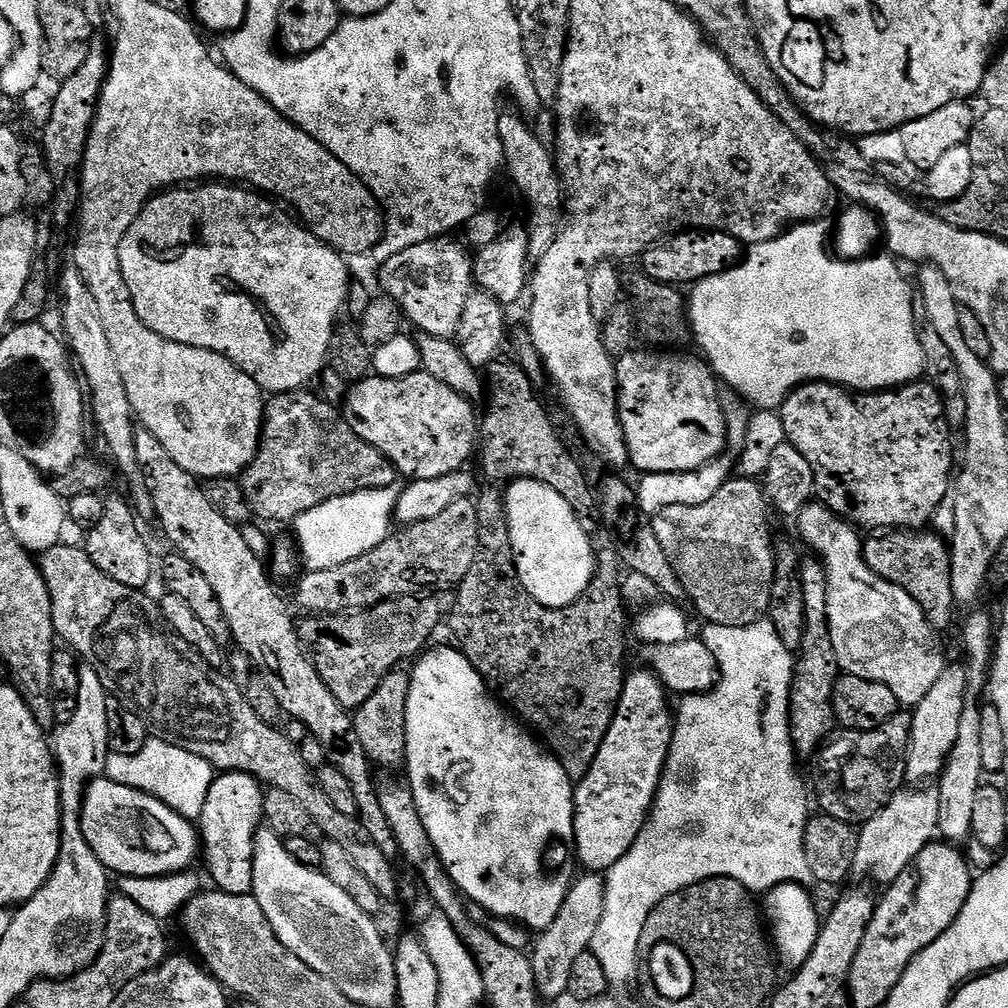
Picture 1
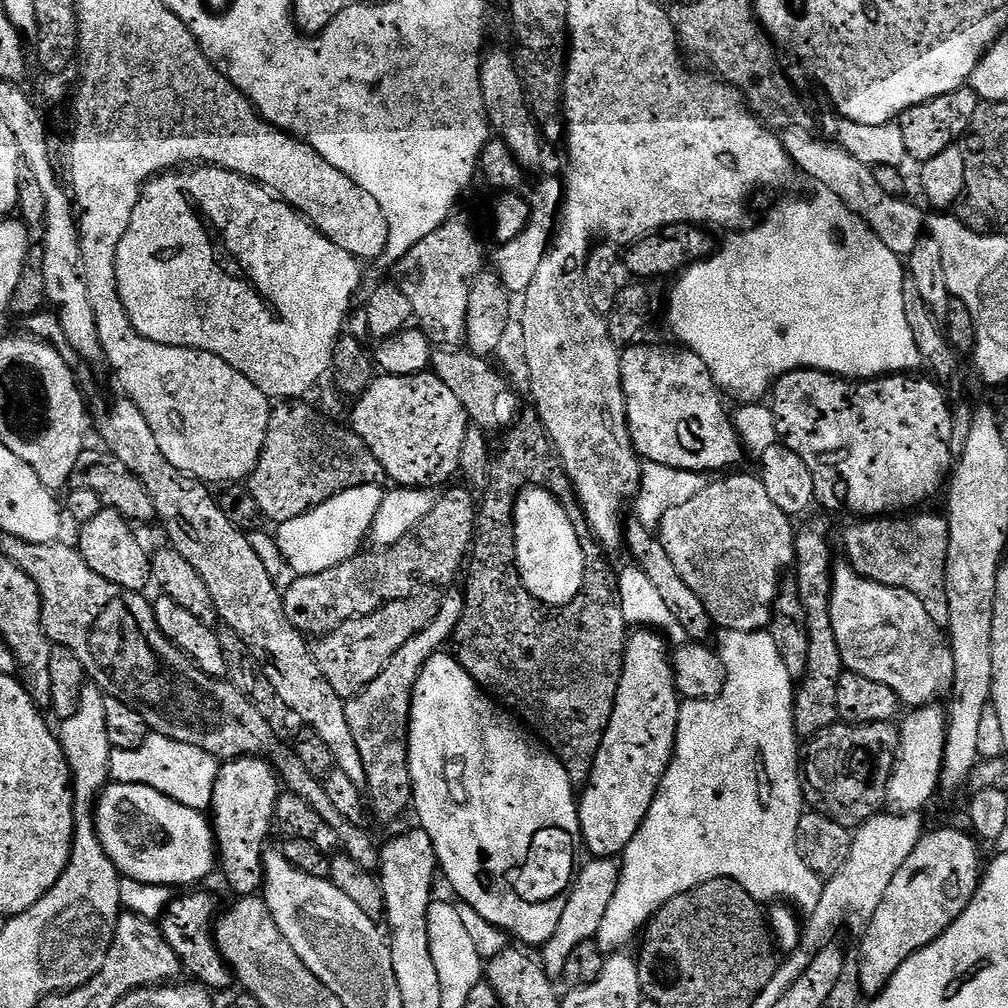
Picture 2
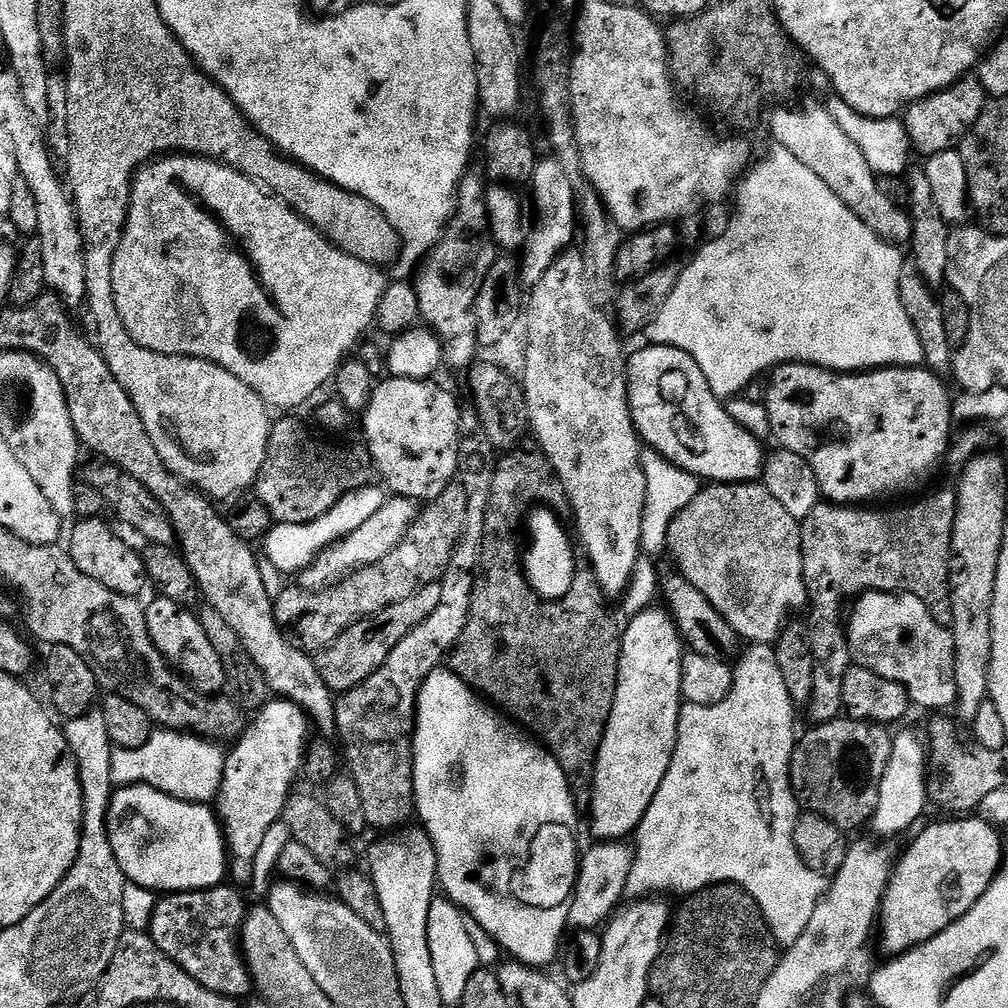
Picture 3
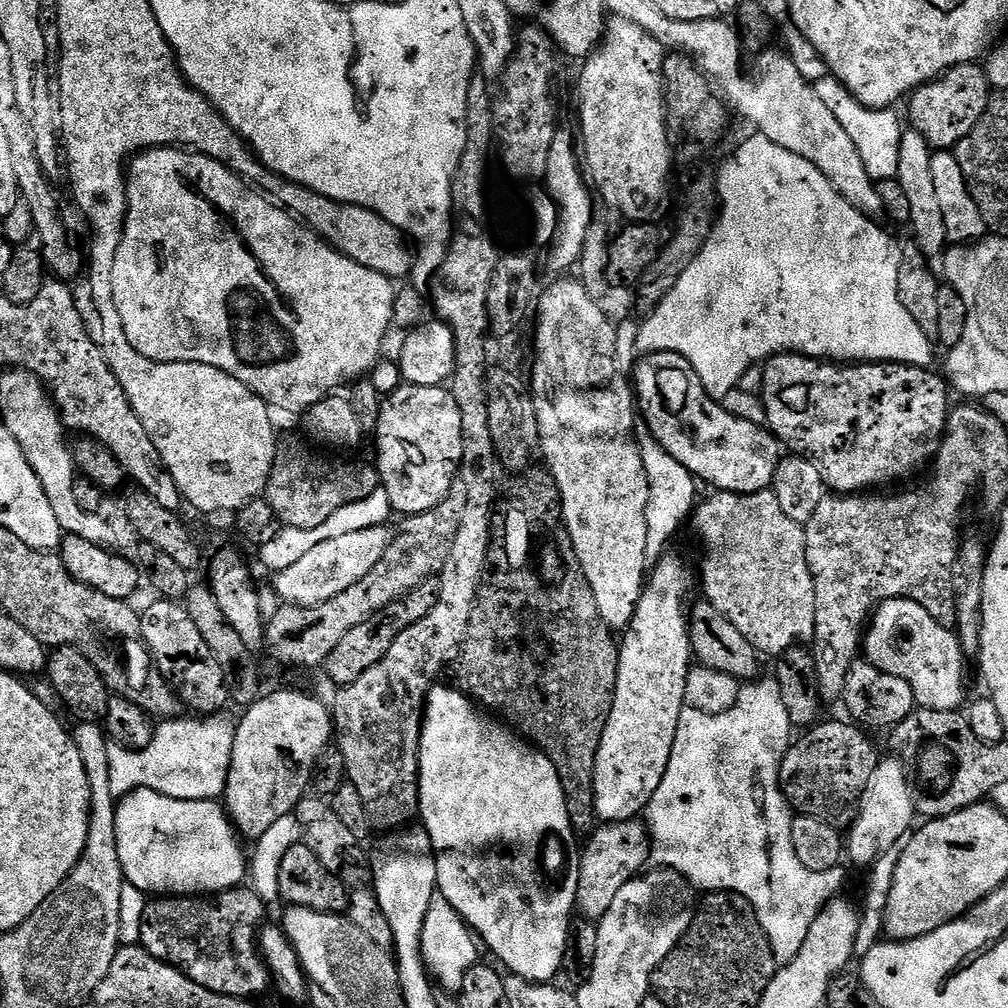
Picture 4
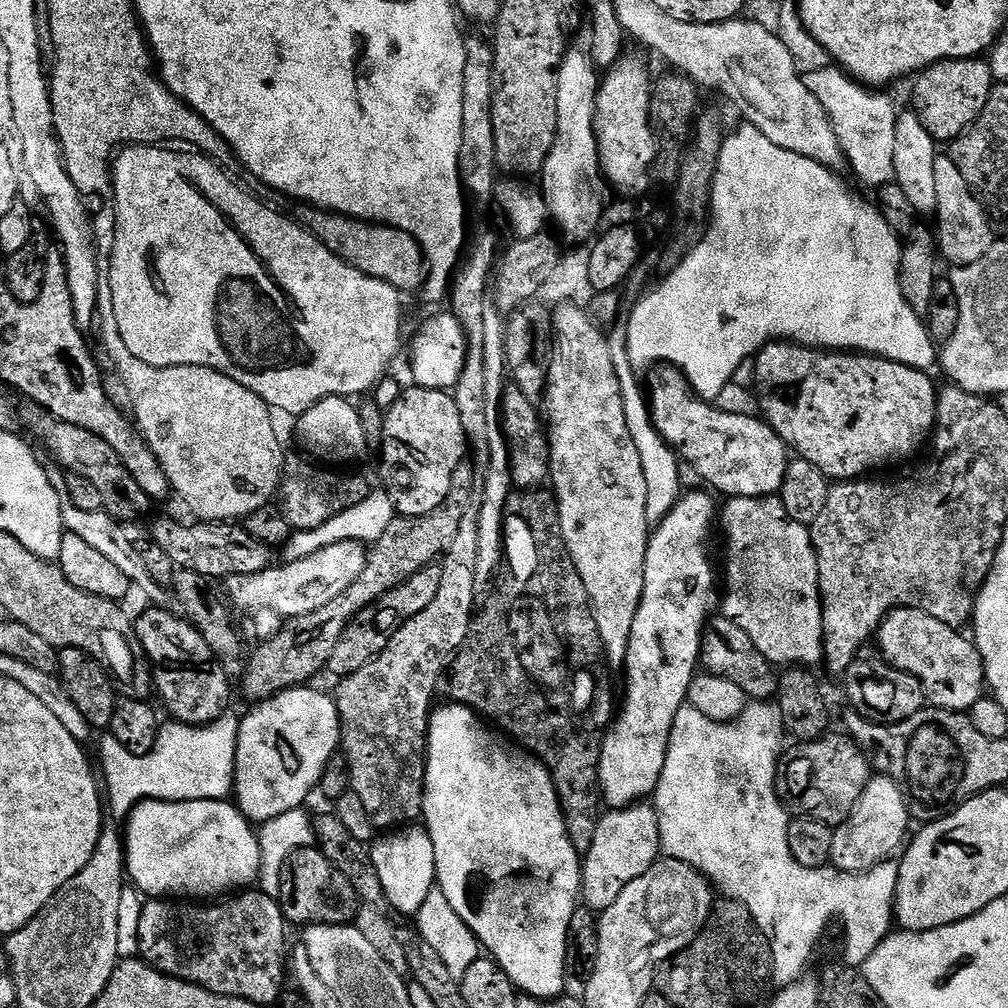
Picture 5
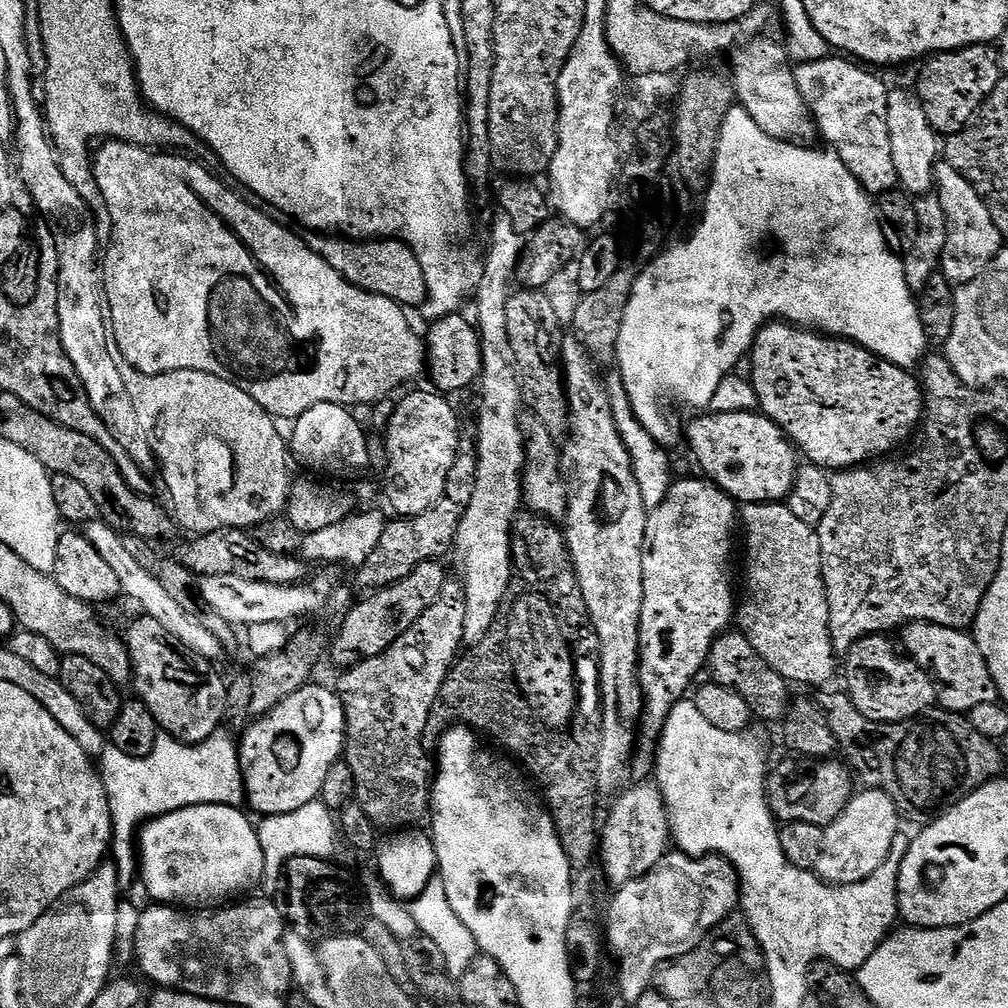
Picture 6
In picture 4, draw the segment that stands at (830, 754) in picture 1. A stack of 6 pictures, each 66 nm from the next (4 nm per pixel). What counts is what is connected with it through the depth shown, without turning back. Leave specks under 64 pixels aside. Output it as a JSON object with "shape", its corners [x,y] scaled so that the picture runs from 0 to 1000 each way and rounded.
{"shape":[[[833,714],[817,717],[801,723],[795,729],[798,731],[783,741],[774,758],[774,783],[793,809],[815,812],[815,815],[837,823],[847,813],[841,798],[848,799],[857,789],[863,768],[867,768],[875,750],[869,747],[869,738],[856,721],[845,716],[836,718]]]}

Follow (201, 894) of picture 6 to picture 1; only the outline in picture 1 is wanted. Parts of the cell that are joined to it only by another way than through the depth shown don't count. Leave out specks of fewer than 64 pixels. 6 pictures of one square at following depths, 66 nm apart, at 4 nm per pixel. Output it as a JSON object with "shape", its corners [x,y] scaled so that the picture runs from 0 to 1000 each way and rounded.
{"shape":[[[96,772],[88,778],[83,786],[83,799],[79,809],[81,827],[85,827],[86,834],[97,847],[99,854],[108,866],[119,868],[119,871],[142,869],[144,871],[158,871],[182,866],[190,856],[196,853],[196,821],[188,811],[173,805],[165,796],[155,790],[130,782],[106,772]]]}

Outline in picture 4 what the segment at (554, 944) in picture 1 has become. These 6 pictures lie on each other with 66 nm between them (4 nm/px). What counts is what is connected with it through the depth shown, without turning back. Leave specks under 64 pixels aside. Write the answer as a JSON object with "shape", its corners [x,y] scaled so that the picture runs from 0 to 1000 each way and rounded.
{"shape":[[[635,812],[608,817],[596,816],[591,824],[586,826],[584,833],[587,834],[580,841],[578,838],[575,845],[571,901],[578,912],[594,915],[601,907],[601,903],[605,903],[613,883],[617,883],[621,875],[625,875],[640,864],[645,853],[643,819]]]}

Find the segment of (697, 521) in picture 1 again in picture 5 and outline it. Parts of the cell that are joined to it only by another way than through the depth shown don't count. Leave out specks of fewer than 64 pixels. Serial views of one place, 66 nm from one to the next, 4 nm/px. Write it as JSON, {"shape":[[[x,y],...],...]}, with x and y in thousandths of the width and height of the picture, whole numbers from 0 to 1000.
{"shape":[[[773,491],[752,494],[728,492],[721,499],[712,508],[712,524],[718,527],[718,540],[722,543],[718,567],[716,563],[716,610],[735,623],[767,661],[813,660],[817,653],[817,602],[813,596],[812,554],[805,523],[788,518],[788,514],[780,510],[780,502]]]}

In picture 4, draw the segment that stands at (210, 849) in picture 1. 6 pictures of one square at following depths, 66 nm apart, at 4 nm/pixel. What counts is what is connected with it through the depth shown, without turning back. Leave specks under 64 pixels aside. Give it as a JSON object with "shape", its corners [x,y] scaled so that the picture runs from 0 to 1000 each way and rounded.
{"shape":[[[302,687],[259,689],[254,697],[245,699],[243,706],[234,719],[220,798],[231,822],[243,834],[253,835],[276,812],[293,807],[296,796],[307,785],[315,748],[330,733],[331,719],[326,699]]]}

